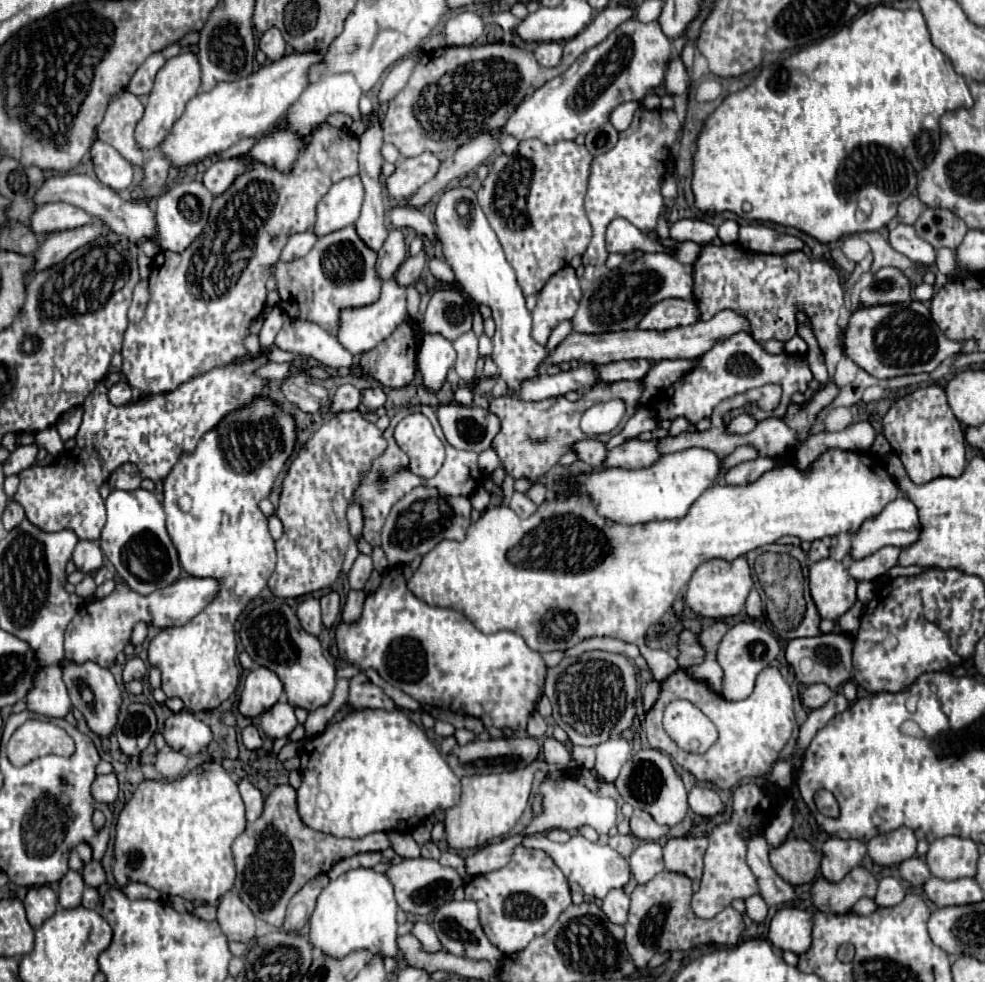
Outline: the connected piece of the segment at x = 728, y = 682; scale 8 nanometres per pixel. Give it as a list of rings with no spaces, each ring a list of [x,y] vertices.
[[[735,623],[731,629],[723,635],[723,639],[717,645],[717,663],[723,669],[723,681],[721,681],[721,695],[729,701],[747,699],[755,687],[755,677],[759,671],[769,667],[779,653],[779,643],[773,633],[767,633],[753,623]]]

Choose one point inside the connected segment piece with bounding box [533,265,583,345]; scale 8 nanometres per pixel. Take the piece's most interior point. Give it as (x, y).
(558, 301)

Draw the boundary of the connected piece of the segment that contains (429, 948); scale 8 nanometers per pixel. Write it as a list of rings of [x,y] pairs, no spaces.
[[[415,923],[415,929],[413,929],[413,935],[421,941],[421,947],[423,951],[427,953],[435,953],[435,951],[443,951],[443,945],[435,933],[435,929],[429,925],[429,923]]]

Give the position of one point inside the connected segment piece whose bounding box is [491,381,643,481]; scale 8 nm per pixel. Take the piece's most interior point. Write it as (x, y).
(533, 434)

